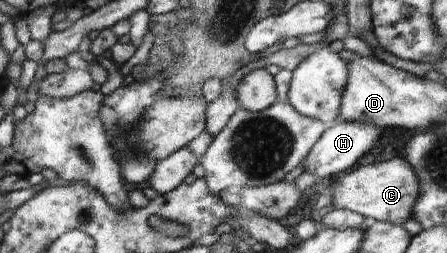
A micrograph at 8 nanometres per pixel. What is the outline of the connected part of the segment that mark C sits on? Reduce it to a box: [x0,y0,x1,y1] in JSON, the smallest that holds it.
[331,157,419,226]

